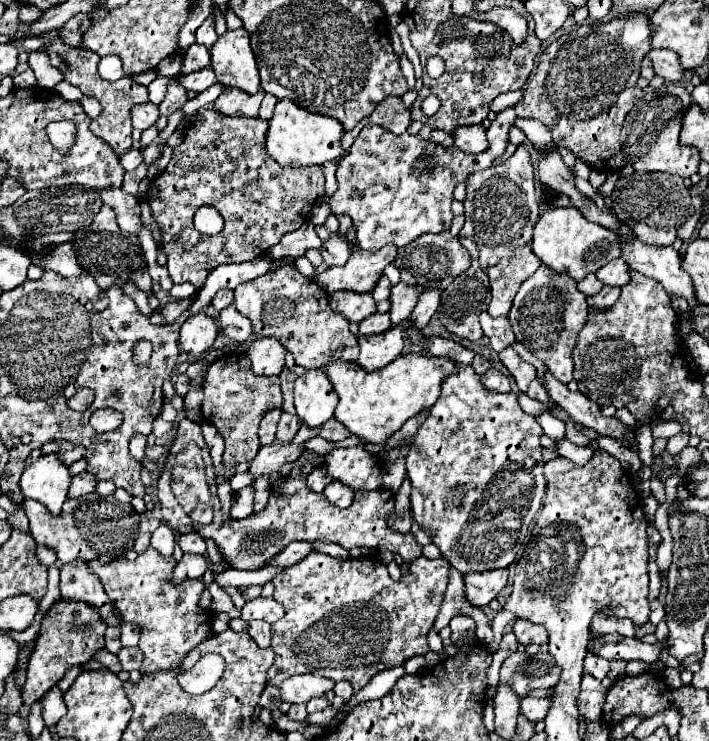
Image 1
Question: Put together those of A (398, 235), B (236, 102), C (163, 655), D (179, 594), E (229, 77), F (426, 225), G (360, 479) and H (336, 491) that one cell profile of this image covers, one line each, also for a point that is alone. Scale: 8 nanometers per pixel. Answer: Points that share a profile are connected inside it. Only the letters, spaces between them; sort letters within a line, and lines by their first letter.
A F
B
C D
E
G
H

